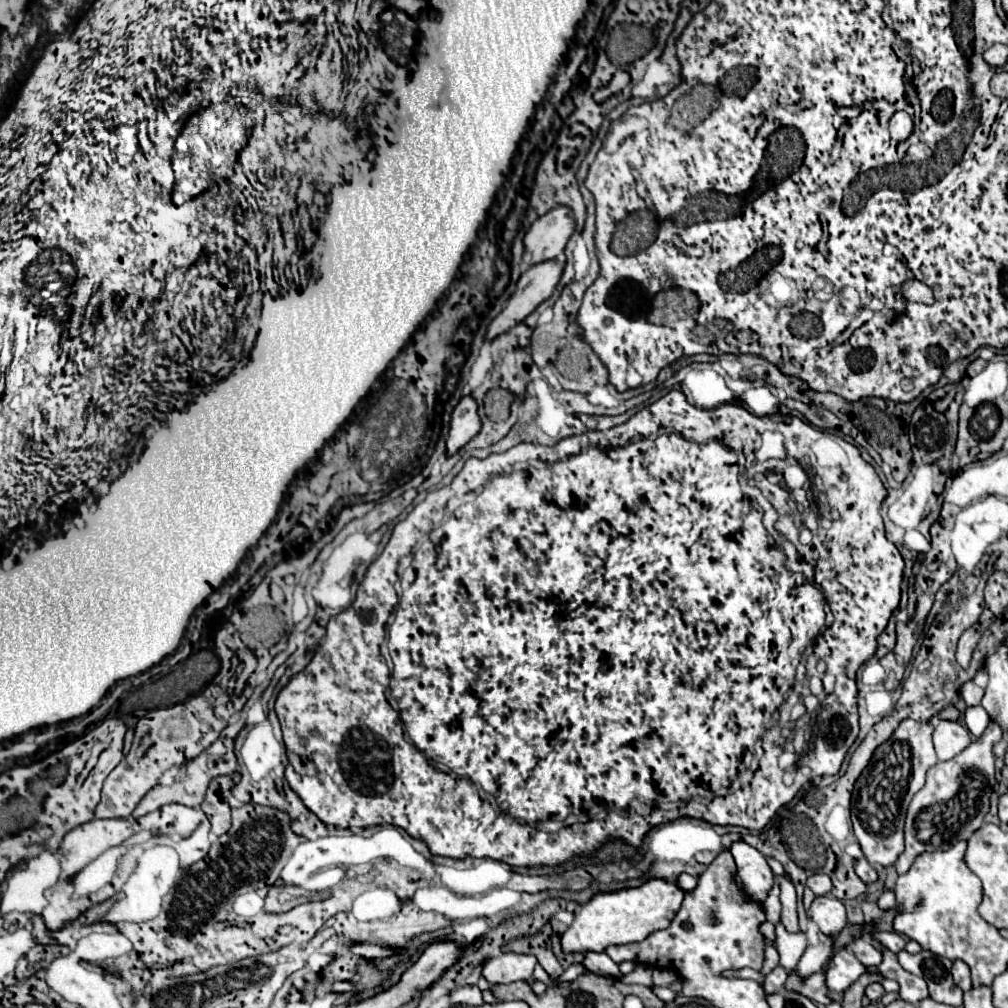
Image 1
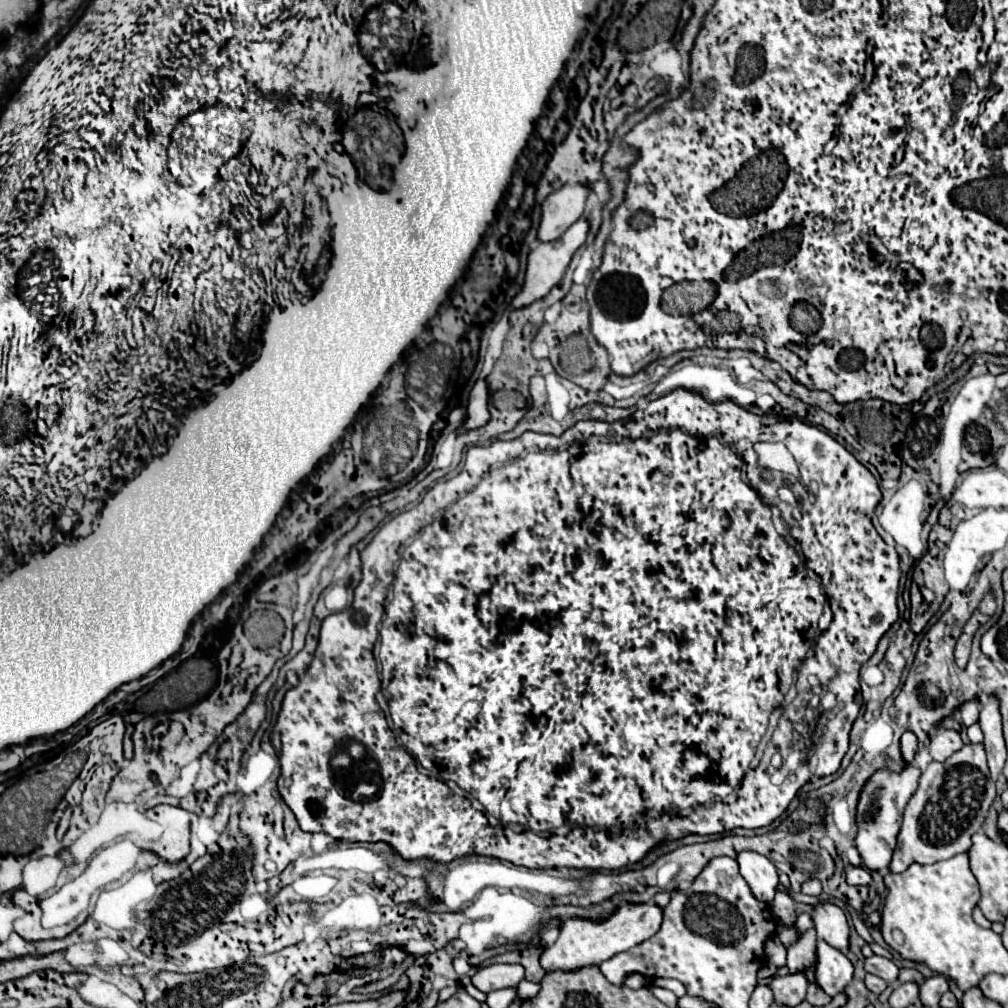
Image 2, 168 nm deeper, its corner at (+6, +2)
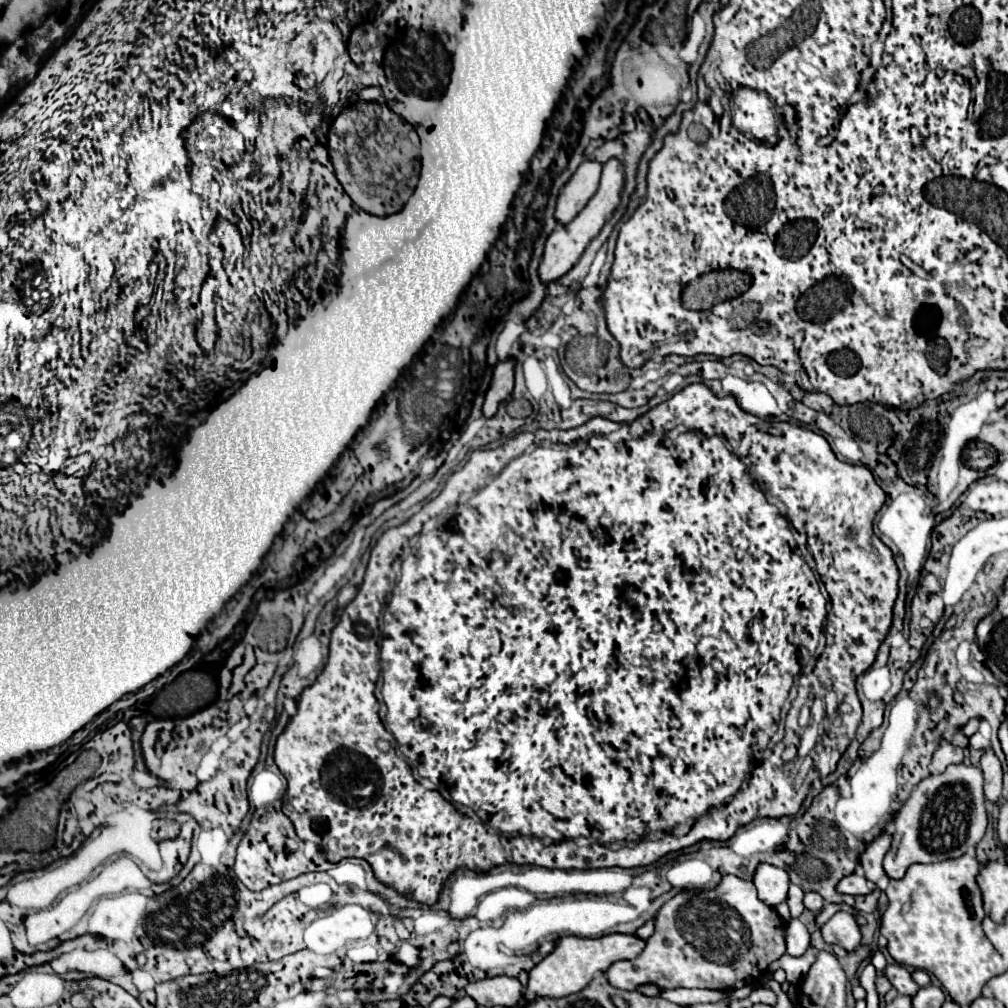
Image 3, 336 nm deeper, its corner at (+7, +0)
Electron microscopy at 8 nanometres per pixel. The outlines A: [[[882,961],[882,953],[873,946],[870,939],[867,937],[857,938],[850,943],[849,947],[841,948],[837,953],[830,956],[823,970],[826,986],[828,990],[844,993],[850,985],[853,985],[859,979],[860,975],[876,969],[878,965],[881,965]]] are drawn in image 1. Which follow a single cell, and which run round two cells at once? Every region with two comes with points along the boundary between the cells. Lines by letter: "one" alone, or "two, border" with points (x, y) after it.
A: two, border (849, 947), (851, 952), (869, 970)

